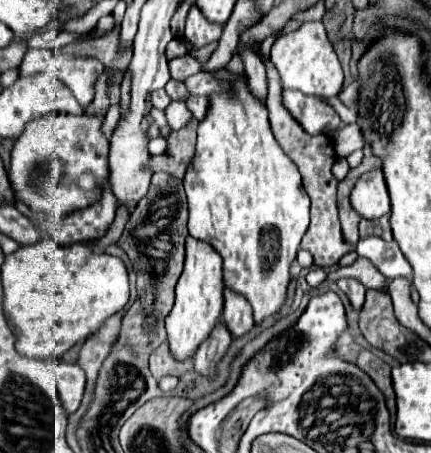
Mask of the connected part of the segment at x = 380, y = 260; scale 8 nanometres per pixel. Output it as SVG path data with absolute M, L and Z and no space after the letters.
M379 237L359 239L357 255L369 259L389 281L397 277L411 277L411 267L395 241L383 241Z

